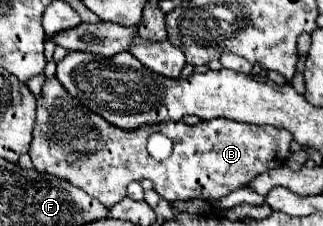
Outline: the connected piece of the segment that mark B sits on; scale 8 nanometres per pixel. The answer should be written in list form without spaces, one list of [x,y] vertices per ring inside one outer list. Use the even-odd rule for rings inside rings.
[[[57,78],[45,80],[41,98],[37,100],[37,122],[33,132],[33,148],[29,150],[31,162],[37,172],[51,174],[57,178],[67,180],[69,184],[85,190],[89,196],[97,198],[105,206],[113,206],[121,202],[127,196],[127,184],[135,182],[139,178],[149,178],[155,182],[157,194],[163,196],[169,202],[181,200],[189,202],[193,198],[201,200],[217,200],[227,196],[239,186],[249,184],[255,176],[283,166],[285,158],[289,156],[289,142],[293,140],[293,134],[285,128],[277,126],[255,126],[255,124],[237,124],[231,120],[211,120],[211,122],[199,122],[197,126],[187,124],[157,124],[153,128],[137,128],[133,132],[121,132],[119,128],[113,128],[109,122],[101,120],[95,112],[89,112],[79,100],[69,96],[65,88],[59,84]],[[151,132],[163,132],[173,142],[173,154],[157,162],[147,154],[147,138]]]

